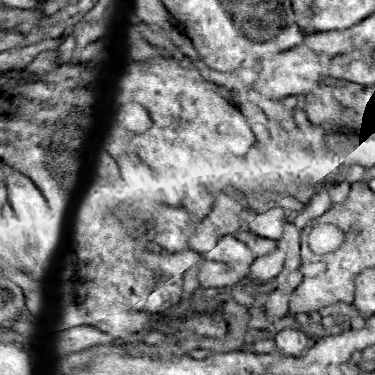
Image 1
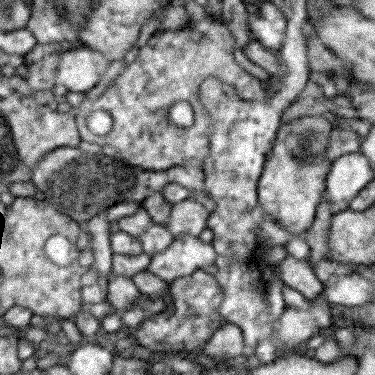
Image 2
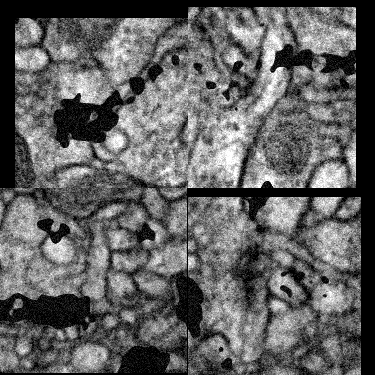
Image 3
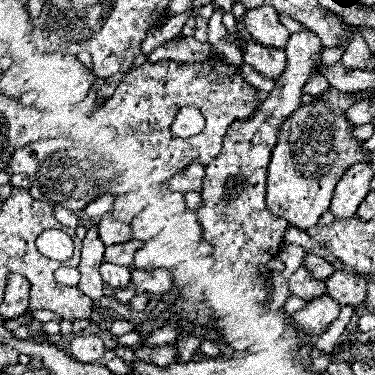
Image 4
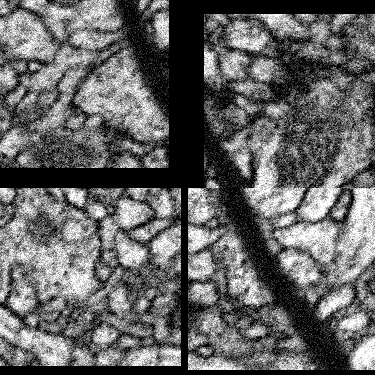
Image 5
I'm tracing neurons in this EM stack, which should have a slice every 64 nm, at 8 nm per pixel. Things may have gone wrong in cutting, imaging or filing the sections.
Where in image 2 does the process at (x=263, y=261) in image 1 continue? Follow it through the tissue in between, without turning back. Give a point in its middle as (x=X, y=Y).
(x=121, y=293)

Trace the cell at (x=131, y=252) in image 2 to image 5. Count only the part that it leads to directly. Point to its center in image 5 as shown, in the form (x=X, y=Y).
(x=128, y=215)

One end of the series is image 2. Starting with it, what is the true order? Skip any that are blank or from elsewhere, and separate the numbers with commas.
2, 3, 4, 1, 5

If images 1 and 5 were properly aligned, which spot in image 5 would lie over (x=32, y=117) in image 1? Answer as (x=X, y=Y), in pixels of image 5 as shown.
(x=352, y=120)

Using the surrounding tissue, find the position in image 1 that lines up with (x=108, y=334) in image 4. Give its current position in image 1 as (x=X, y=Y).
(x=271, y=327)

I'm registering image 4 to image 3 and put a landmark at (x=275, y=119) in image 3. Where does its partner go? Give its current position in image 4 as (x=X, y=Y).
(x=301, y=121)

